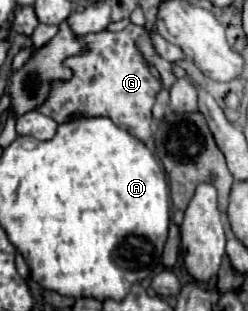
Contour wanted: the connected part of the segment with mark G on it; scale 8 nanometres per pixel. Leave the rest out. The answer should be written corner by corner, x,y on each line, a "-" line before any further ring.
128,24
120,32
96,32
86,36
76,36
76,40
86,48
78,56
70,56
64,60
64,66
72,70
70,80
54,80
50,86
48,98
38,106
44,116
54,118
58,124
68,120
74,112
84,116
106,116
120,128
128,130
142,142
148,142
152,132
152,106
156,94
160,92
160,80
150,72
150,62
142,56
136,42
140,36
150,34
150,42
158,56
170,62
186,60
186,54
180,46
164,40
152,26
136,26

